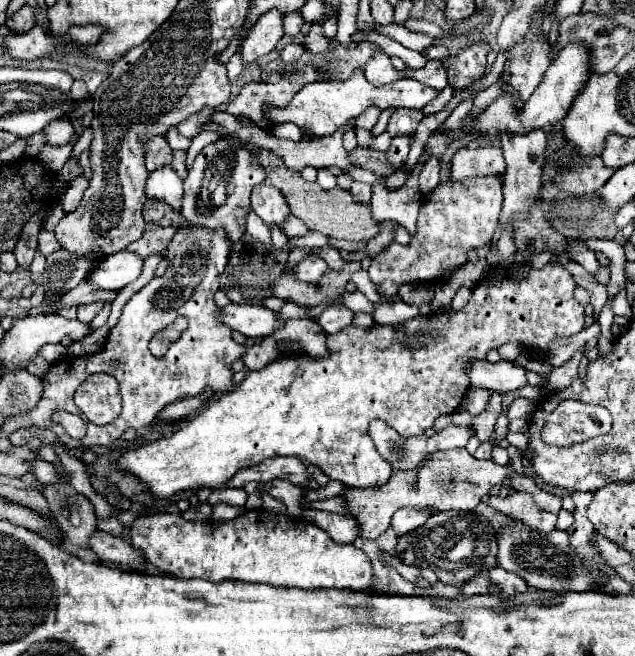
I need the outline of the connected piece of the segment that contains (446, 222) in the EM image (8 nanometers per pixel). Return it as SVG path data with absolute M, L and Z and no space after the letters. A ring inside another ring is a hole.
M483 176L477 180L461 180L461 182L445 182L439 184L429 202L421 204L417 234L411 238L409 246L401 246L393 242L387 250L377 254L369 266L371 280L379 286L381 294L395 296L401 284L415 282L441 282L445 280L457 266L467 262L467 252L485 246L491 242L499 214L501 214L501 178L499 176Z

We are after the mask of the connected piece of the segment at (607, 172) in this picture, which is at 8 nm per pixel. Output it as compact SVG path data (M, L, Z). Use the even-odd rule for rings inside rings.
M551 124L547 128L547 150L545 150L545 170L541 174L541 182L547 182L547 180L553 180L559 188L559 192L565 192L565 194L573 194L573 196L579 196L579 194L594 194L599 188L605 186L605 182L613 176L613 168L607 168L601 160L599 154L593 154L593 156L583 156L577 152L577 148L567 142L565 144L565 136L561 134L561 124Z

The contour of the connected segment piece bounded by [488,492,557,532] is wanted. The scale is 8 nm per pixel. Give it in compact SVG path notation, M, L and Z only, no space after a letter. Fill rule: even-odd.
M513 492L513 494L509 494L505 498L490 496L488 503L494 509L512 518L527 522L529 526L533 526L534 530L549 532L549 530L555 529L557 514L541 510L533 502L533 498L525 492ZM511 496L515 496L515 498L511 498Z

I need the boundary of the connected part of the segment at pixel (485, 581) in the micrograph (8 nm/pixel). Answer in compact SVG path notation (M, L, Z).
M481 570L477 576L469 578L469 582L463 582L461 594L463 594L463 596L477 596L477 594L497 596L497 594L499 594L499 586L495 586L495 584L491 582L487 570Z

